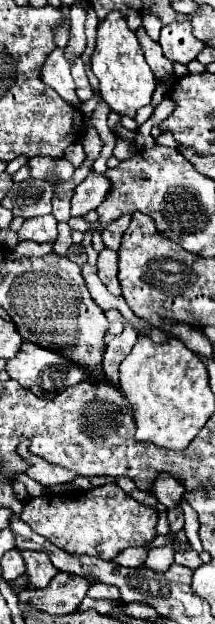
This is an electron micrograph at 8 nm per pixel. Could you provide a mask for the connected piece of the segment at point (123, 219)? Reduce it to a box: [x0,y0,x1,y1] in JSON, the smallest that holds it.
[101,215,131,251]

